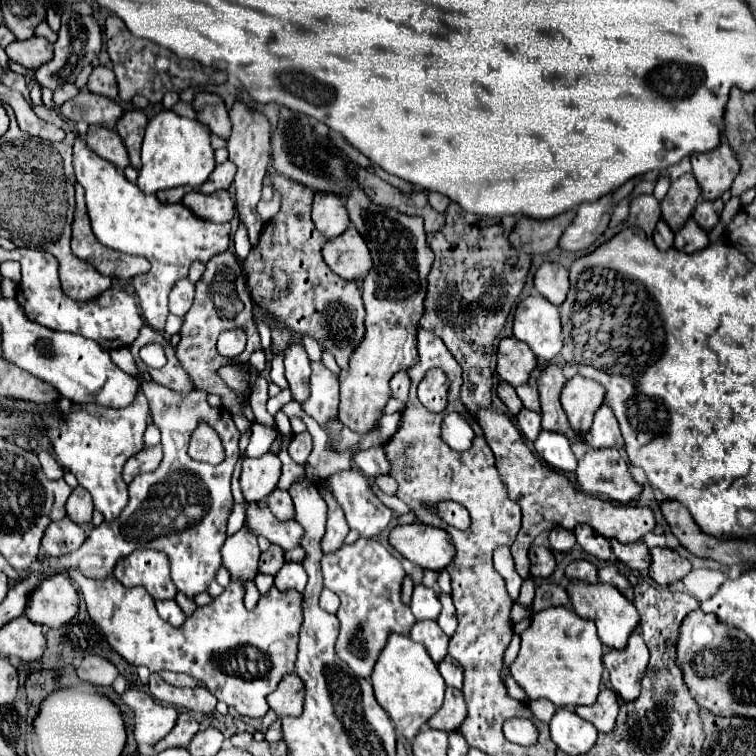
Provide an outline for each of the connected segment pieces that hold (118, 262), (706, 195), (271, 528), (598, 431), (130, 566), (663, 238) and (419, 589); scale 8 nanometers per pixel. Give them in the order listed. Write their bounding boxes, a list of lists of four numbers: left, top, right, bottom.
[[71,185,149,279],[691,143,739,199],[245,501,303,551],[583,405,625,449],[113,551,177,599],[653,219,673,251],[411,585,441,621]]

